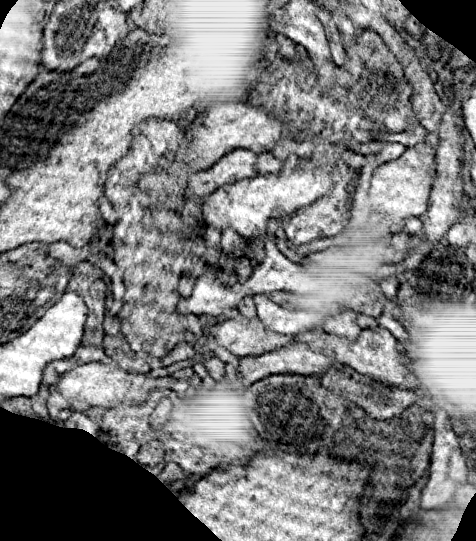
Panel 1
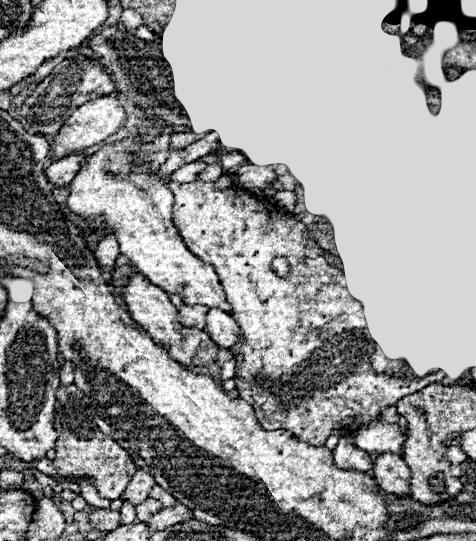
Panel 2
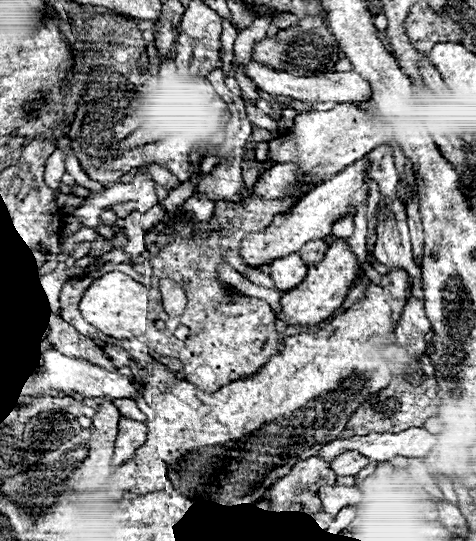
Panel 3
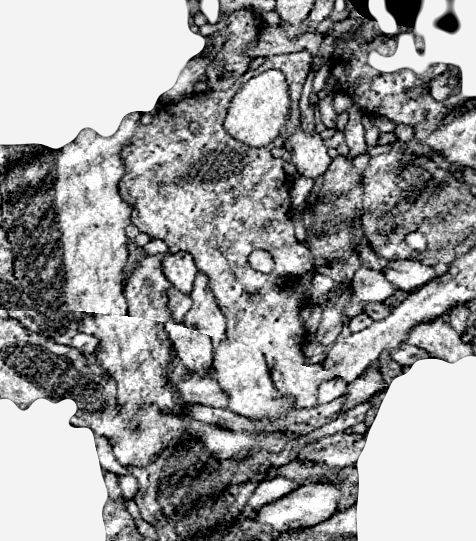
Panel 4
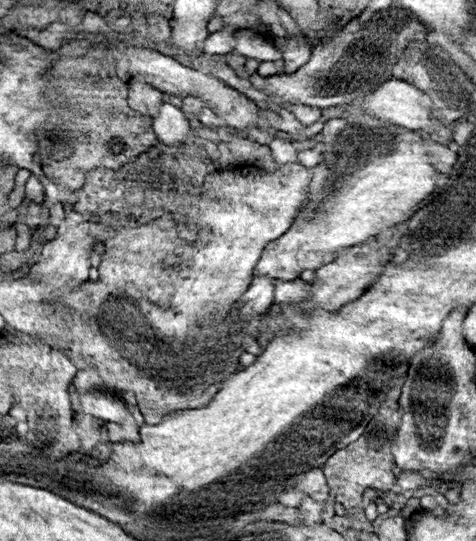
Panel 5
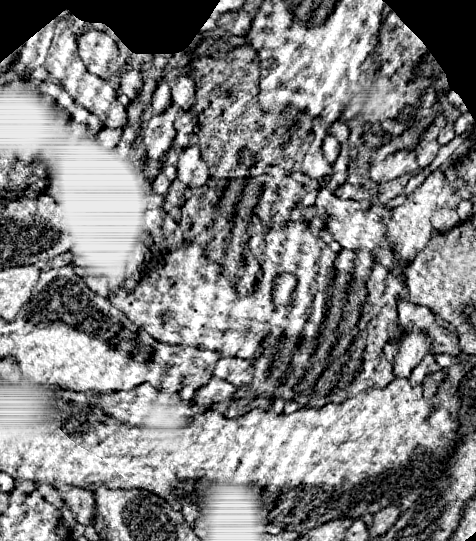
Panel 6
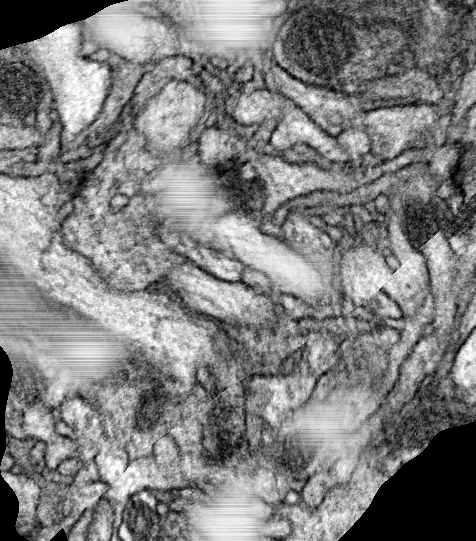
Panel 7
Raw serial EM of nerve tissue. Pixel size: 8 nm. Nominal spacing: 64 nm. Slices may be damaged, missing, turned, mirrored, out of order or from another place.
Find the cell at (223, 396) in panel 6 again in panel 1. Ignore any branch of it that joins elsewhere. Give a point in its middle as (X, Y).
(265, 163)

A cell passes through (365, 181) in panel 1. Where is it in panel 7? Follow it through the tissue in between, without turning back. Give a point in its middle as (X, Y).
(385, 306)

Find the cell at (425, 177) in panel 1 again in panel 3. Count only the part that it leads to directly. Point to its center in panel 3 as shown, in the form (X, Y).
(322, 143)

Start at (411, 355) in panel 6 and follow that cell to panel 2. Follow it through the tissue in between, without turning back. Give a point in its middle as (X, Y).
(380, 437)

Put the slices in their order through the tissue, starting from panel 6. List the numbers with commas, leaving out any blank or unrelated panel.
6, 5, 2, 4, 3, 7, 1

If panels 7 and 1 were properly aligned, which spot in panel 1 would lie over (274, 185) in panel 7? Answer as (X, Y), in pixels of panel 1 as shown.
(270, 267)

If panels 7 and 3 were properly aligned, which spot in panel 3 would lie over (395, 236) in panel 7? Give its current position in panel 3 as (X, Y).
(303, 92)

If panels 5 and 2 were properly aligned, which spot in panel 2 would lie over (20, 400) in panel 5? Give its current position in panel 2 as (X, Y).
(456, 445)

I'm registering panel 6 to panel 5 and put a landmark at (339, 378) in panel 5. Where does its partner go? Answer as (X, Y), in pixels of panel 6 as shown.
(239, 476)

